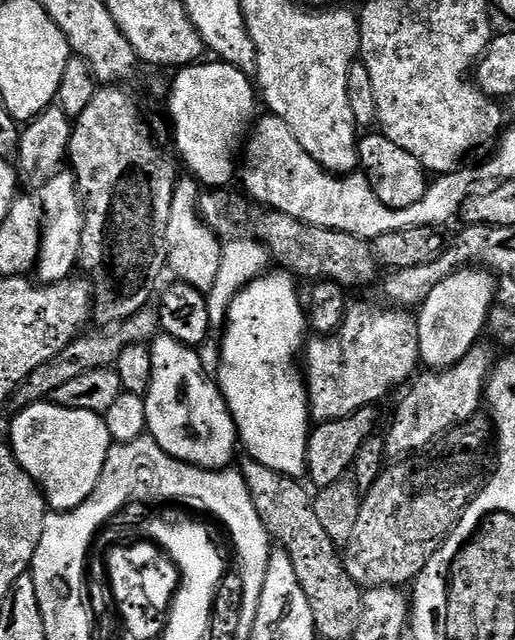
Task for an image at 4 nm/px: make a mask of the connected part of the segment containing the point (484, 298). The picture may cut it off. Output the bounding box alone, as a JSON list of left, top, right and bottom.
[416,266,494,370]

